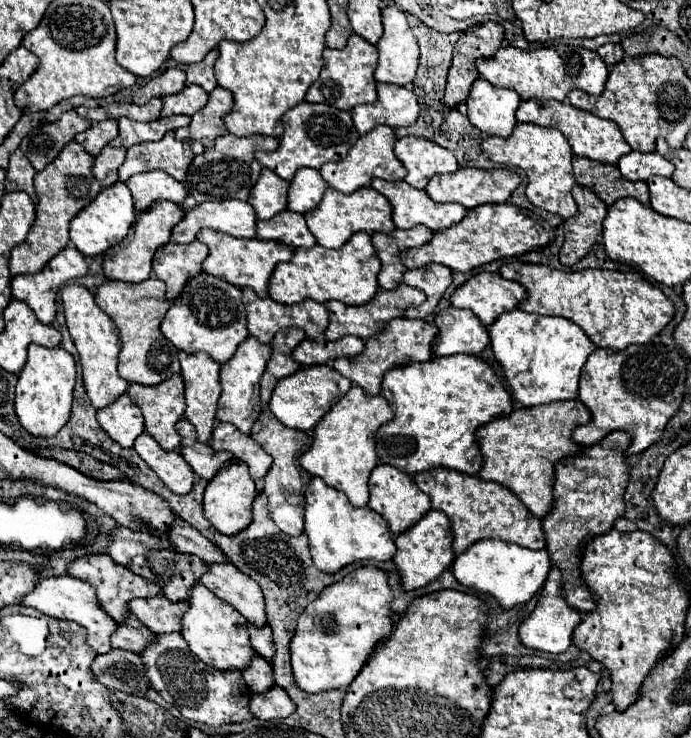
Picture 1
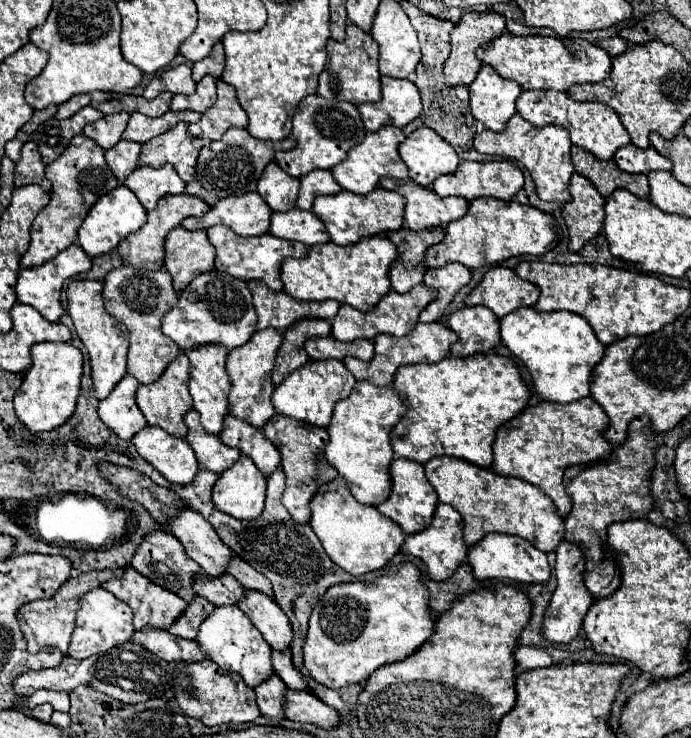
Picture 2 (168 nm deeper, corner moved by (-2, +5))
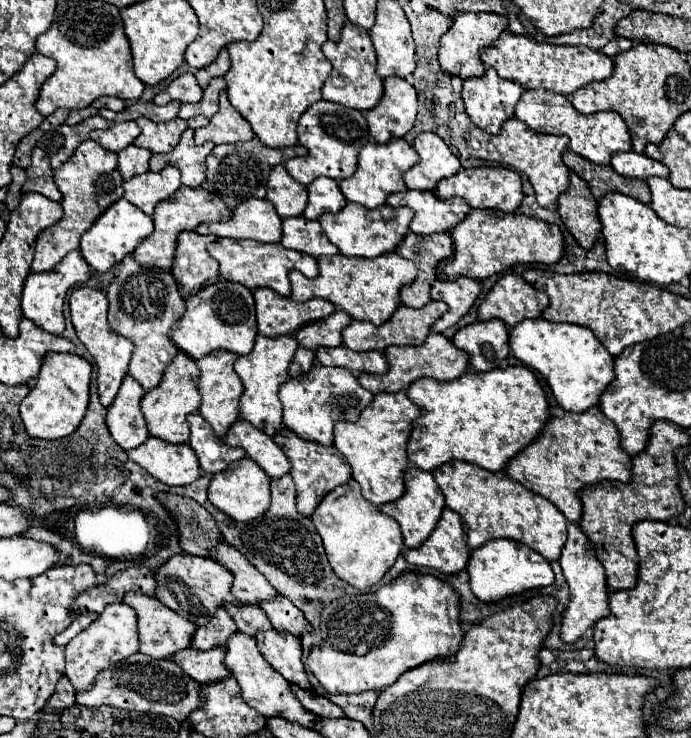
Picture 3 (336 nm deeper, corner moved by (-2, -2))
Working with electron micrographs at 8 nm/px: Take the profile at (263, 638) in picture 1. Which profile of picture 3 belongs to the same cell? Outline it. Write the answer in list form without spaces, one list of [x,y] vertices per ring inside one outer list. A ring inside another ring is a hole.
[[[290,683],[290,685],[292,685],[292,693],[300,701],[300,705],[304,705],[304,709],[308,709],[308,711],[320,715],[320,717],[344,717],[342,709],[336,707],[330,699],[316,695],[312,689],[302,689],[294,683]]]

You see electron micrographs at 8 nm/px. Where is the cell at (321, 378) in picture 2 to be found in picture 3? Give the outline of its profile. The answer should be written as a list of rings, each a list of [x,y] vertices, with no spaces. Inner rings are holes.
[[[314,365],[306,375],[286,381],[280,387],[278,397],[282,401],[282,421],[290,431],[300,435],[302,439],[330,445],[334,441],[332,435],[334,423],[356,421],[374,395],[364,387],[360,387],[360,383],[350,371],[340,367]]]

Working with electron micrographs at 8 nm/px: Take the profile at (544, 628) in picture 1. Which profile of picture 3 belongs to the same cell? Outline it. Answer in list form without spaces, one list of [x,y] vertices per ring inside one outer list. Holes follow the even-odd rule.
[[[576,523],[568,525],[568,541],[560,555],[560,565],[566,577],[566,583],[570,587],[570,603],[566,611],[562,613],[562,627],[560,627],[560,639],[564,643],[574,643],[582,637],[586,629],[590,629],[598,619],[608,615],[608,589],[606,589],[606,575],[604,567],[596,559],[594,547],[586,539],[586,535],[580,531]]]

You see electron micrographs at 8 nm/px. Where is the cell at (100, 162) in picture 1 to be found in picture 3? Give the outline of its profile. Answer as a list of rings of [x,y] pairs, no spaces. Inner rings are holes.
[[[128,145],[118,153],[118,169],[124,177],[124,181],[132,179],[134,175],[140,175],[148,171],[148,159],[152,157],[152,151],[140,149],[136,145]]]

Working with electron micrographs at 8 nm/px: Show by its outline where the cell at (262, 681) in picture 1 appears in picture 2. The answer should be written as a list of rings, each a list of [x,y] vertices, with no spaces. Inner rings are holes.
[[[272,676],[260,688],[256,688],[256,698],[258,698],[258,708],[262,716],[272,718],[272,720],[284,720],[284,692],[286,686],[278,676]]]

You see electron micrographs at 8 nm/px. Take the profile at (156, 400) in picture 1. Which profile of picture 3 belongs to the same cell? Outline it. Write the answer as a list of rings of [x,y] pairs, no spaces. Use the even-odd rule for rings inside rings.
[[[180,351],[174,357],[174,361],[166,367],[160,385],[146,391],[140,401],[140,409],[152,437],[164,439],[168,443],[186,443],[190,439],[190,427],[188,427],[186,417],[190,413],[196,413],[200,407],[200,395],[196,391],[196,385],[198,385],[196,361]]]

